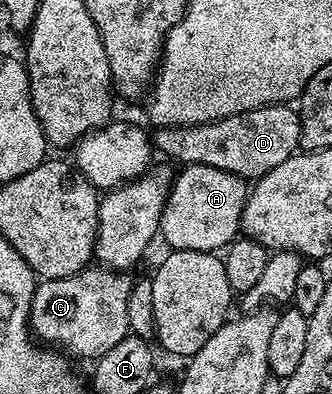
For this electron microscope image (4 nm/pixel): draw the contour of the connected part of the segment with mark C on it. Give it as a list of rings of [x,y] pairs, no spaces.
[[[88,268],[64,278],[48,278],[36,285],[29,329],[40,343],[54,344],[76,359],[98,360],[127,337],[132,275],[110,268],[95,269]]]

